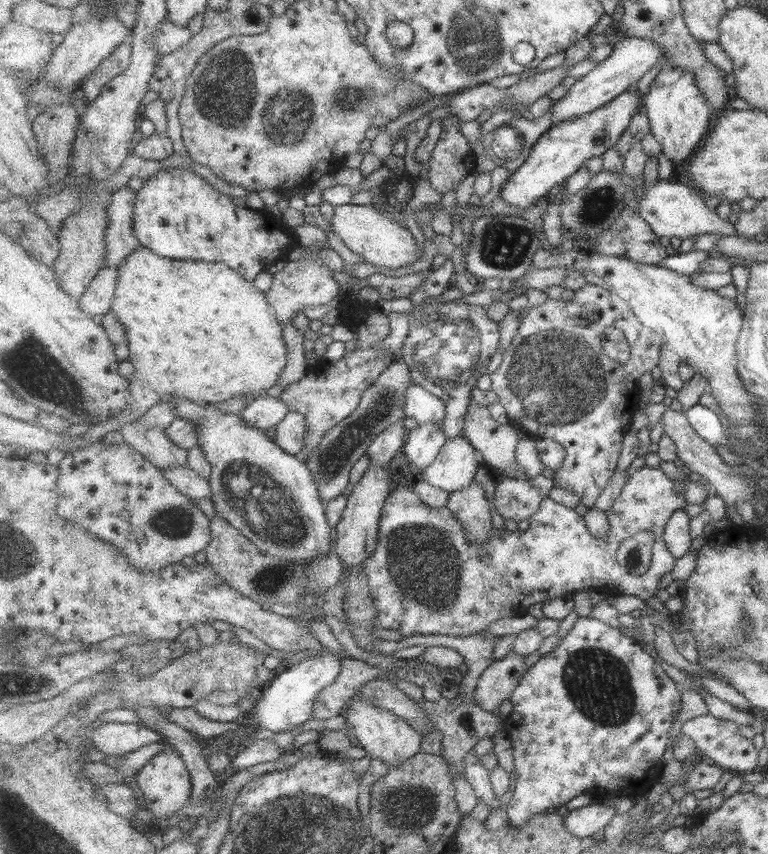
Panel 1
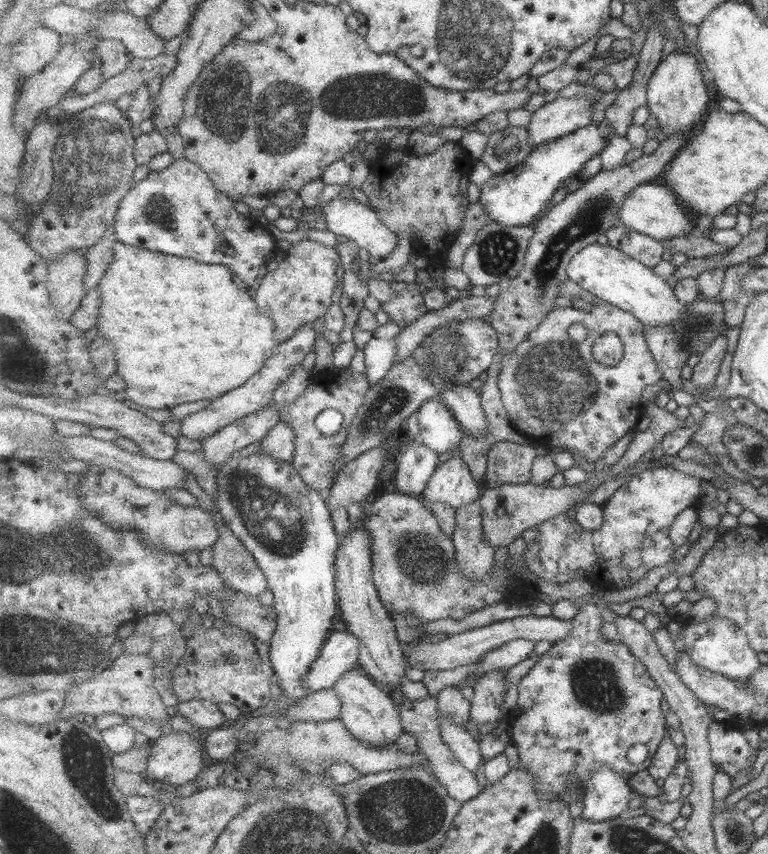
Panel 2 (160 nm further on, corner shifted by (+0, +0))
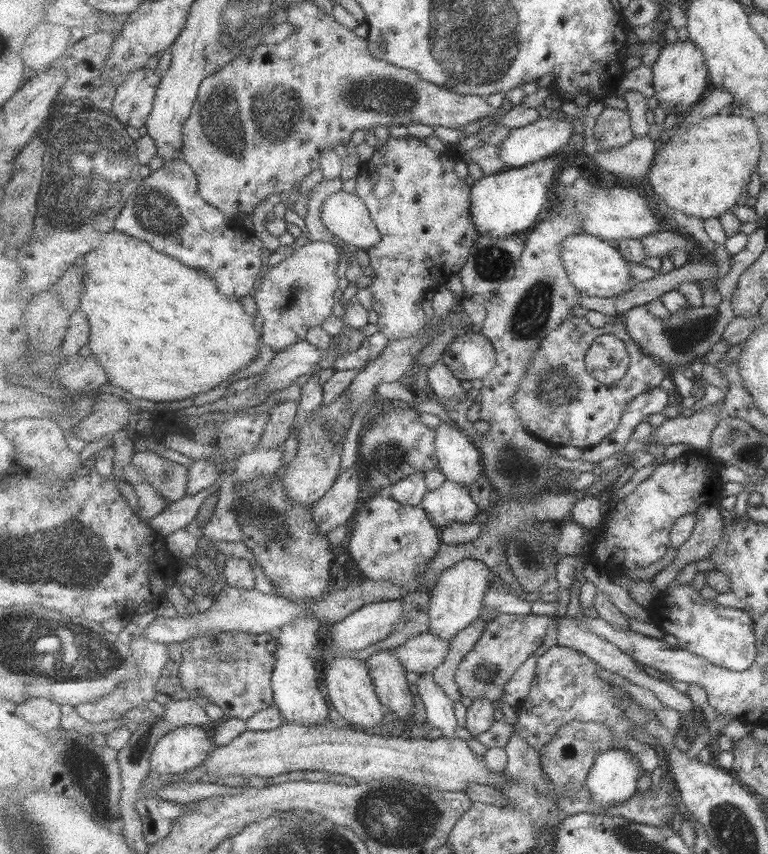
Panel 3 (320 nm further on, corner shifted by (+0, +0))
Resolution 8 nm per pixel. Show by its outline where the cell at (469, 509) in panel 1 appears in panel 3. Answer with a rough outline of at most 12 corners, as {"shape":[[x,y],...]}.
{"shape":[[476,558],[439,578],[428,606],[443,640],[476,621],[492,570]]}

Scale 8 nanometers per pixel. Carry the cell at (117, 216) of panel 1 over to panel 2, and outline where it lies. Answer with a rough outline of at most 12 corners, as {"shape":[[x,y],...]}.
{"shape":[[115,228],[85,251],[83,282],[87,294],[99,286],[111,266],[117,242]]}

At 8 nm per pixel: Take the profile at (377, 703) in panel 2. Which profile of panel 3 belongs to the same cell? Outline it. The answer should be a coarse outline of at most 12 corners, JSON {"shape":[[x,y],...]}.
{"shape":[[334,659],[321,674],[331,705],[350,726],[388,713],[365,661]]}

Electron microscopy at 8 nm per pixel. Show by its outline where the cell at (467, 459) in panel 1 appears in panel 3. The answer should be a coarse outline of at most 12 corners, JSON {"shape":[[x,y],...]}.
{"shape":[[444,480],[420,506],[439,530],[480,513],[470,489]]}

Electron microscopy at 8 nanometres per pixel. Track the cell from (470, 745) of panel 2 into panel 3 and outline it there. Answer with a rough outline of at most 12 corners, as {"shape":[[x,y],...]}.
{"shape":[[420,676],[418,695],[430,725],[455,738],[453,700],[435,682]]}

